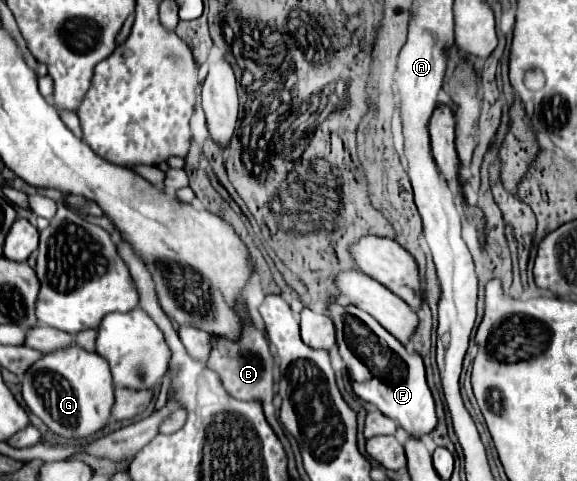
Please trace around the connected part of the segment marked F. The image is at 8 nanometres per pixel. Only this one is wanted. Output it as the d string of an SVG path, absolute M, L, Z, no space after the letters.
M331 298L327 314L335 324L339 354L341 354L343 362L347 364L347 372L351 376L355 394L359 398L371 402L373 406L377 406L385 416L393 418L407 434L413 434L413 436L429 434L437 424L437 416L435 416L435 402L433 402L431 390L429 390L427 380L425 380L425 366L423 366L421 356L417 352L409 354L407 348L395 336L391 336L373 316L369 316L367 312L363 312L363 310L351 306L351 304L341 306L337 300Z

